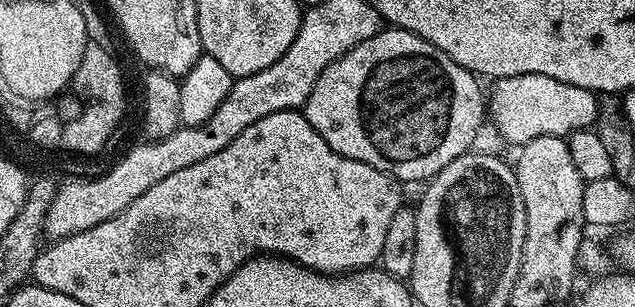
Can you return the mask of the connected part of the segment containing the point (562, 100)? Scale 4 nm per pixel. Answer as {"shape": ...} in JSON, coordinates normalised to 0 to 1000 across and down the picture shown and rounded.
{"shape":[[[802,244],[775,277],[770,381],[800,476],[820,479],[852,440],[891,453],[912,420],[931,420],[943,391],[946,329],[939,306],[902,283],[902,270],[883,270],[883,257],[865,257],[865,244]]]}

